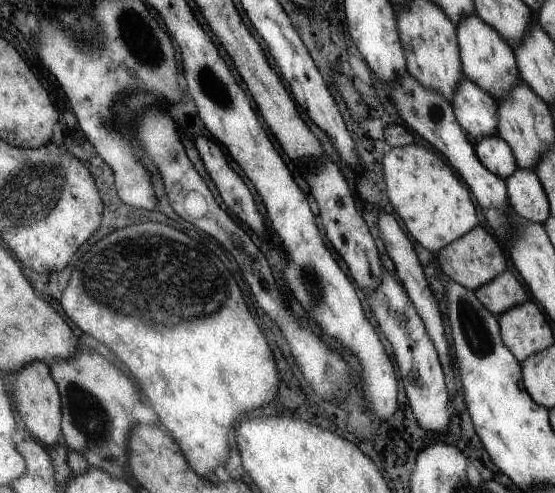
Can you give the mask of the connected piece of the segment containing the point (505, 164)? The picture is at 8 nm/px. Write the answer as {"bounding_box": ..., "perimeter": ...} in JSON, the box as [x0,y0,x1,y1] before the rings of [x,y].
{"bounding_box":[474,135,518,179],"perimeter":[[[500,135],[487,136],[474,142],[475,154],[479,160],[488,168],[488,171],[502,179],[510,178],[515,173],[518,163],[515,152],[507,140]]]}

